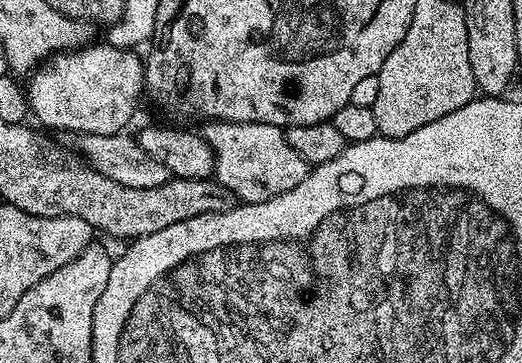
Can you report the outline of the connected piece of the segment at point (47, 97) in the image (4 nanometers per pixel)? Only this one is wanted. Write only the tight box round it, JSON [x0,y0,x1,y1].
[26,42,146,134]

